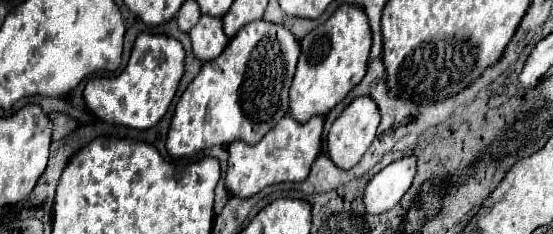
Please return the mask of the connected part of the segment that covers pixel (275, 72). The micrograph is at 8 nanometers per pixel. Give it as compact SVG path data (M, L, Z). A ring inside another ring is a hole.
M262 19L246 25L230 39L220 57L202 65L180 97L168 131L168 153L172 157L190 157L206 147L232 141L258 143L288 113L288 89L298 55L300 45L286 27Z

